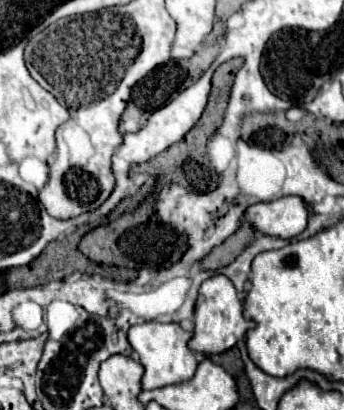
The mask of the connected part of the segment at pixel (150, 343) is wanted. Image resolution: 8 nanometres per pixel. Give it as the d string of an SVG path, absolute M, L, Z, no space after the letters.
M146 321L140 325L130 327L128 341L132 349L138 353L138 361L144 367L142 375L142 389L158 389L172 383L182 383L184 379L190 379L196 371L196 357L188 349L192 333L184 331L178 323L158 323L158 321Z

